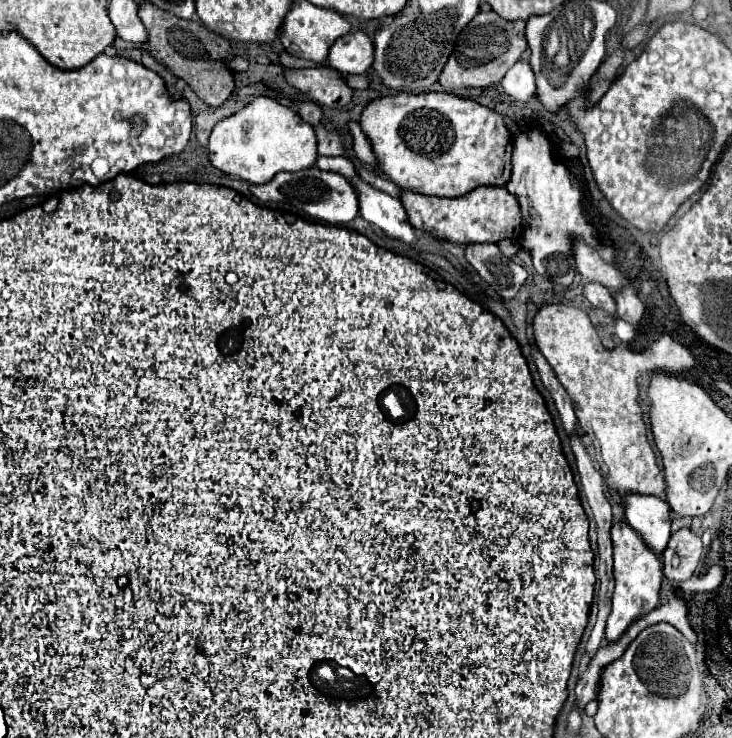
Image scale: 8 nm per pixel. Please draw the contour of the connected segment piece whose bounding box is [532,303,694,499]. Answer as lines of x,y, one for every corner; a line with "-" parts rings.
564,303
542,305
538,309
538,313
534,315
532,327
534,327
534,339
536,339
538,349
548,359
558,381
562,383
562,387
566,389
566,393
572,399
572,409
576,413
580,429
592,439
592,445
596,449
594,457
600,465
604,483
622,495
624,493
644,493
644,495
654,495
654,497
664,499
664,473
660,471
656,455
652,451
652,445
648,443
648,437
646,437
646,425
644,425
642,411
638,405
636,379
648,371
658,371
658,369
662,369
666,373
688,371
694,367
694,355
684,345
676,343
668,333
662,335
658,341
654,341
642,353
630,351
626,345
618,345
618,347
614,347
614,351
608,351
600,343
596,327
592,325
586,311
572,307
572,305
564,305

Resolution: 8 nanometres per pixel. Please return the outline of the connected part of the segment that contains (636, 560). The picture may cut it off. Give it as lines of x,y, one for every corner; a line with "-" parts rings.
614,523
612,525
612,545
614,545
614,597
612,597
612,611
606,623
606,639
616,641
628,625
636,619
646,615
654,609
656,603
660,603
660,583
664,579
660,557
644,543
638,531
634,531
628,523

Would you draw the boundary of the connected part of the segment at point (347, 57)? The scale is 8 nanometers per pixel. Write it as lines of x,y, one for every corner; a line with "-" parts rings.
352,31
336,45
332,45
328,53
328,65
344,75
360,75
372,67
372,41
364,31

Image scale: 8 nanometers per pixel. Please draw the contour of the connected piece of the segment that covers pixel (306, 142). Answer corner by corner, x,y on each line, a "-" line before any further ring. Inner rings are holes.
256,97
232,117
214,125
208,139
210,163
222,173
236,175
248,183
262,185
280,171
302,171
318,159
314,127
300,119
296,111
268,97

